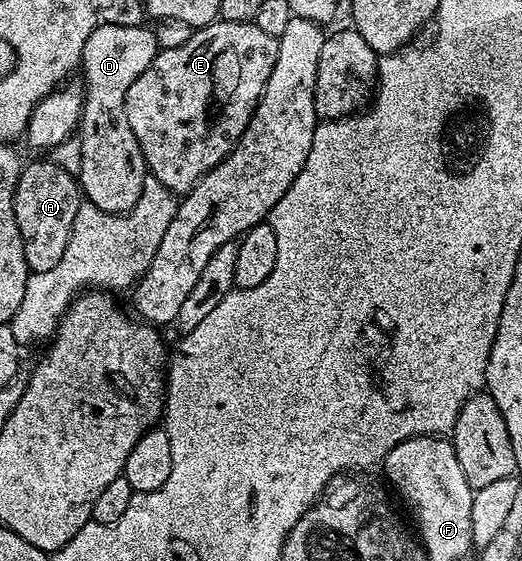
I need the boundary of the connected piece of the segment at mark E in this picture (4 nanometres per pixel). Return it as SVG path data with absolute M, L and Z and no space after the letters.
M214 21L205 27L196 28L190 35L193 36L182 47L169 47L166 51L165 48L158 50L155 61L151 61L151 65L147 65L147 69L143 69L143 73L139 73L139 77L135 77L135 85L131 85L131 89L127 89L127 101L125 102L127 121L131 125L131 133L135 133L139 145L143 149L148 174L159 180L165 186L166 192L177 197L184 196L185 192L192 189L208 171L215 169L215 165L222 163L233 152L233 146L239 141L239 137L247 129L247 125L255 113L257 103L267 85L267 77L271 77L271 69L275 69L275 57L277 56L278 39L270 37L268 33L263 33L263 29L259 29L256 23Z

